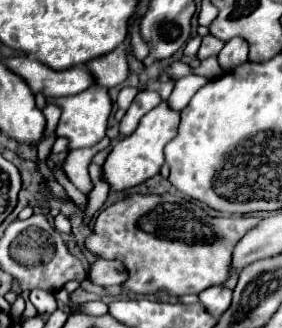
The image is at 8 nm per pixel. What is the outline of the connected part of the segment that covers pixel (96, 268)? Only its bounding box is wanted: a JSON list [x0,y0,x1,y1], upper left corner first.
[88,259,126,285]

